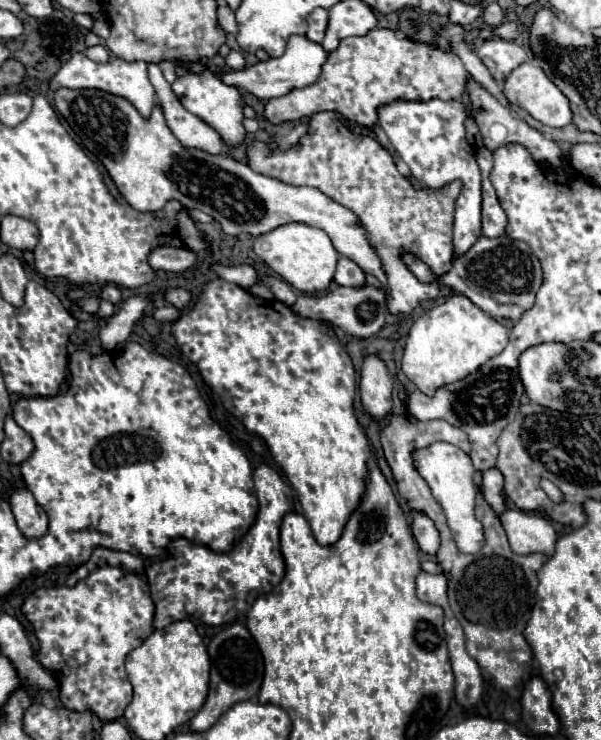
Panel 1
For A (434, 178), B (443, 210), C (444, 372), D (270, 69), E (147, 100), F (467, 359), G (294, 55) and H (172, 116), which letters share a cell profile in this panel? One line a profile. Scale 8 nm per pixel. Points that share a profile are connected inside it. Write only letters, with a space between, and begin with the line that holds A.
A
B
C F
D G
E
H

